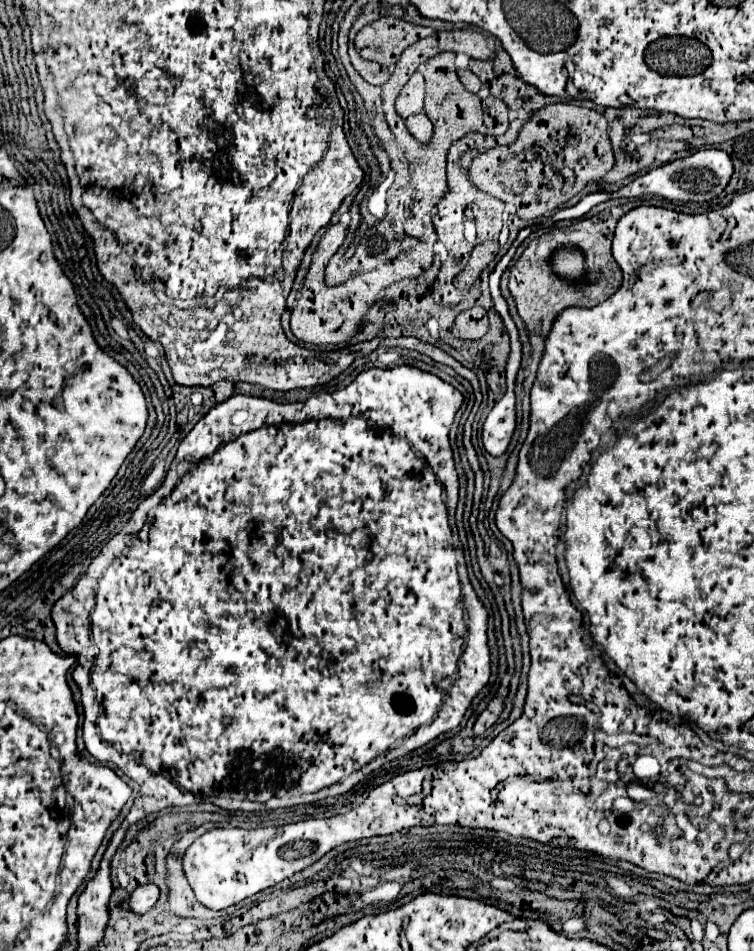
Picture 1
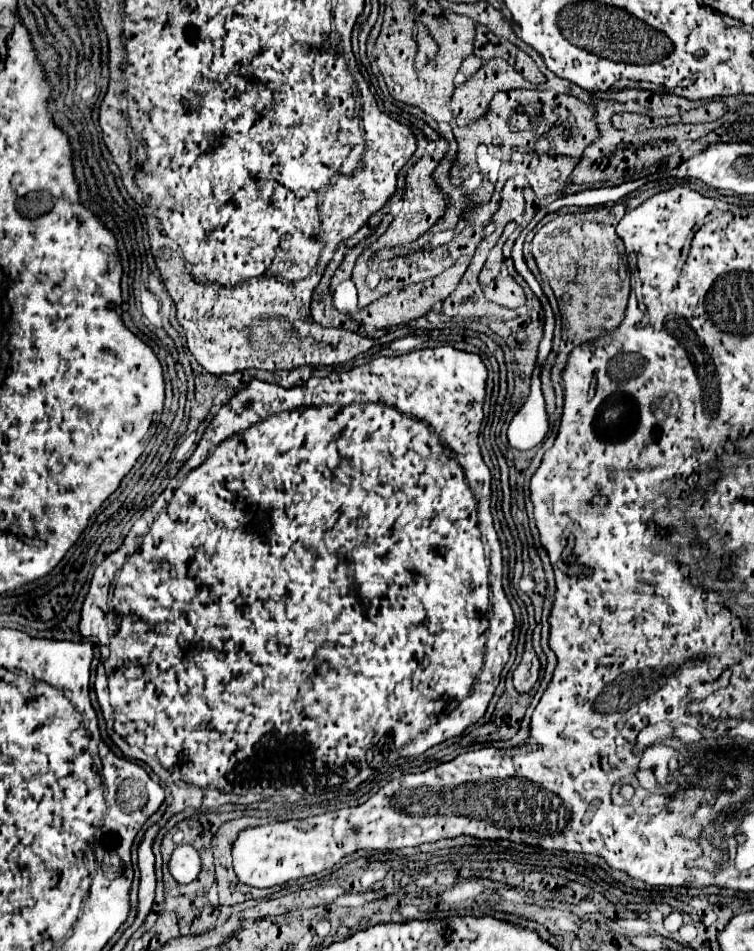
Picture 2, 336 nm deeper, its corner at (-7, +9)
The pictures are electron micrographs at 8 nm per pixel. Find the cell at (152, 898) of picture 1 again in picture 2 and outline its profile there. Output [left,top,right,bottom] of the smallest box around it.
[169,845,201,883]

